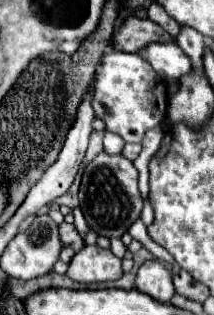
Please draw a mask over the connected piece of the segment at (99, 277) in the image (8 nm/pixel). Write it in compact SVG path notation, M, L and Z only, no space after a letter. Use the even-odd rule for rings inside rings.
M91 245L75 253L67 275L77 283L105 283L117 281L123 275L123 269L121 259L117 259L109 249Z

